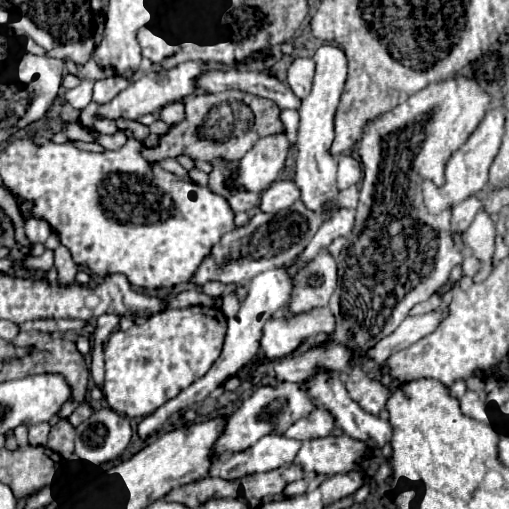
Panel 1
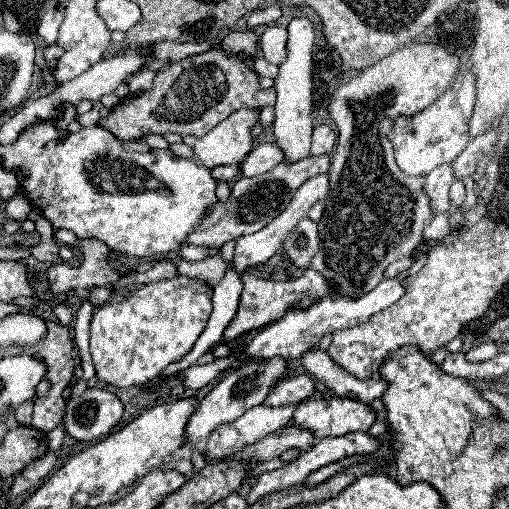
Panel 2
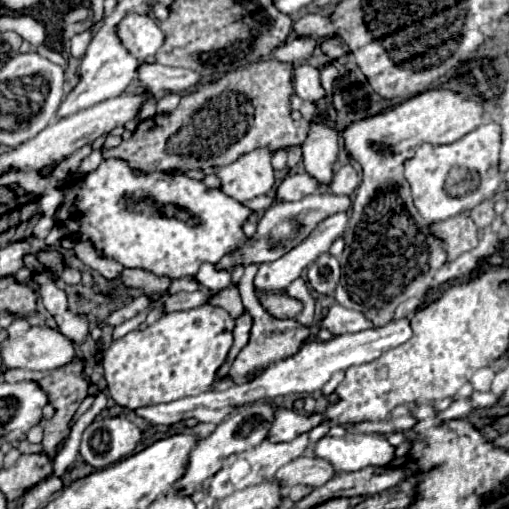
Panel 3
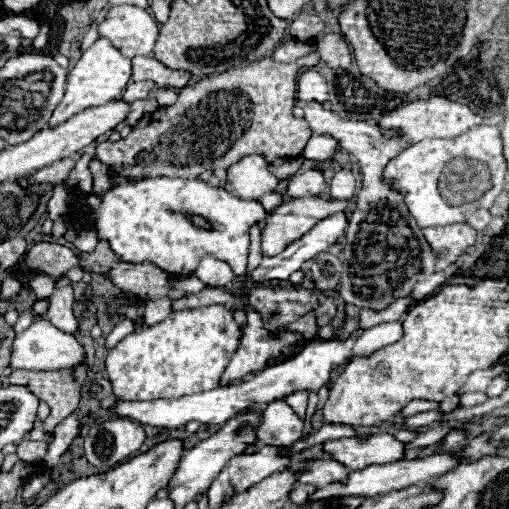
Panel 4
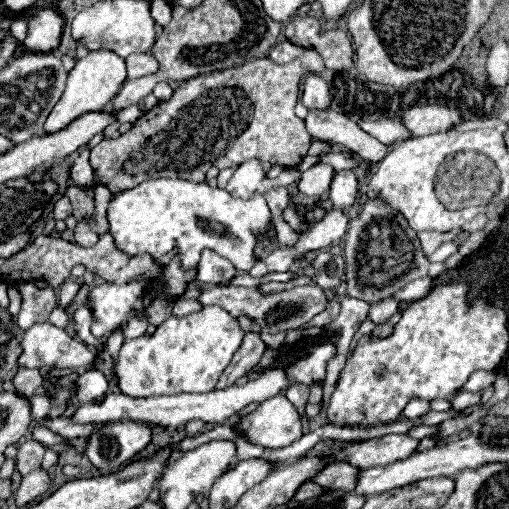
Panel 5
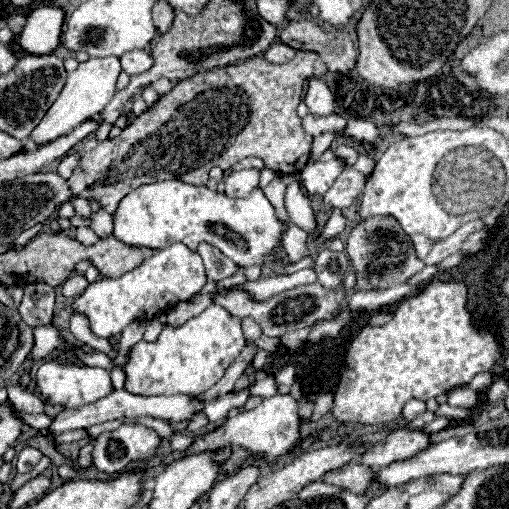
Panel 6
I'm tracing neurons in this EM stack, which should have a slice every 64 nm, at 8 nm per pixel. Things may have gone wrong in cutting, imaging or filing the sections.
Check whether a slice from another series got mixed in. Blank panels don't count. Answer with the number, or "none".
none

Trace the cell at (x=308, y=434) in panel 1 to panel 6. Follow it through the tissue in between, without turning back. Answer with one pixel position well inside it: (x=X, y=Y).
(x=271, y=429)

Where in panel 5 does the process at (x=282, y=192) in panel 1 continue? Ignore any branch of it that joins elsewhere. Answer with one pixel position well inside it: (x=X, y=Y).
(x=315, y=182)

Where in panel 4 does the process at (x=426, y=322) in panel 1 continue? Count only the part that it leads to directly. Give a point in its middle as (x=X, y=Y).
(x=310, y=370)

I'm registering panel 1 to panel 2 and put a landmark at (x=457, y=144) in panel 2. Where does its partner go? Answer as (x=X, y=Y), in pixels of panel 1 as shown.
(x=481, y=186)

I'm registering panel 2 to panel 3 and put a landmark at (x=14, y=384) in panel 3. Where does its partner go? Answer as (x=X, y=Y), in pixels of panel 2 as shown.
(x=0, y=363)

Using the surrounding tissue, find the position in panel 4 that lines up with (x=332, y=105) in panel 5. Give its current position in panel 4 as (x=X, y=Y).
(x=332, y=105)

